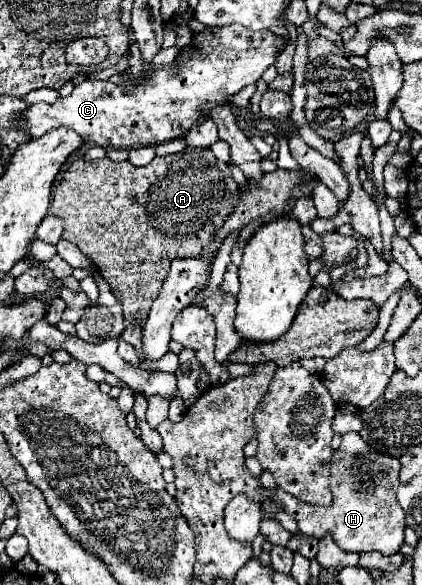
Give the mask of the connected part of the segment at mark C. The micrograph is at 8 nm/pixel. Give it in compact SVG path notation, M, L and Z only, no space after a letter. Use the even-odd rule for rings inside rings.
M224 25L224 27L206 27L204 31L196 33L192 37L192 43L180 49L180 55L174 63L164 65L150 73L142 83L120 83L114 85L110 81L100 79L86 79L84 83L76 85L70 97L58 99L54 105L48 103L36 103L26 111L24 127L28 127L28 133L36 139L46 135L50 129L68 127L74 129L86 145L100 145L100 147L116 147L116 149L132 149L132 147L144 147L144 145L156 145L164 141L172 141L182 137L192 125L198 123L198 119L204 119L204 105L214 103L222 105L228 103L236 93L240 93L246 85L256 83L266 67L276 63L276 55L280 53L282 39L272 35L270 31L250 31L242 25Z

